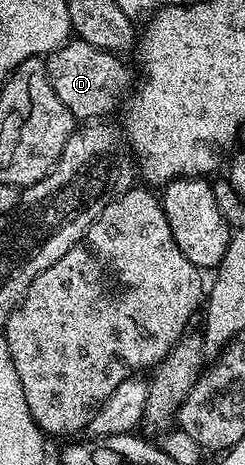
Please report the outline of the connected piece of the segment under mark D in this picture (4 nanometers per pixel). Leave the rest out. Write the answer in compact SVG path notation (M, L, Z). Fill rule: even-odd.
M70 39L47 54L44 66L50 87L54 89L54 95L62 99L62 107L66 107L77 122L88 123L93 119L107 118L104 116L115 109L117 112L118 106L129 96L134 77L132 81L131 71L119 59L115 52L99 49L79 39Z

